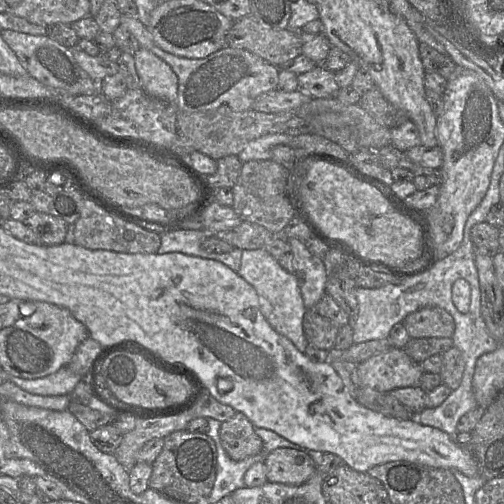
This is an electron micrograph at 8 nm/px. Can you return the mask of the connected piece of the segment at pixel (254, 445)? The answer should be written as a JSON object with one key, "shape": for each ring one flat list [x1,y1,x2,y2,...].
{"shape":[[237,412,232,419,222,423,220,439,223,448,234,461,242,461,248,457,254,456,261,452,263,448,263,441,255,432,254,425,243,413,239,412]]}

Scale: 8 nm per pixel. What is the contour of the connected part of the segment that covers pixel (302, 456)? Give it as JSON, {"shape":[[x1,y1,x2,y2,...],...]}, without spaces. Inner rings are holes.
{"shape":[[278,448,264,461,269,482,299,486,306,483,316,472,312,456,305,450]]}

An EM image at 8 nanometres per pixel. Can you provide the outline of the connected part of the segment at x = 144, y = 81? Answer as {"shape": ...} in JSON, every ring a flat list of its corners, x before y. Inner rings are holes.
{"shape":[[140,47,134,55,142,90,157,99,175,103,178,77,173,69,151,51]]}

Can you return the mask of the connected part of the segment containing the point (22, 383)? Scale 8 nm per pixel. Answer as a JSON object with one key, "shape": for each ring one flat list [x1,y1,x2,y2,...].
{"shape":[[68,366,60,368,57,372,38,379,23,379,10,376,9,381,31,394,41,396,71,395,77,383,81,380,79,376,70,371]]}

